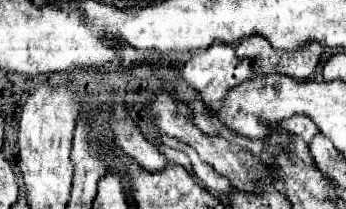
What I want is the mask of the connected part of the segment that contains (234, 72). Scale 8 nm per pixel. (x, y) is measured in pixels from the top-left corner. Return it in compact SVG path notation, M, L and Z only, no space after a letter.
M213 44L213 48L209 48L209 52L201 52L193 60L187 60L179 72L181 72L181 78L187 82L187 86L193 88L195 92L199 92L205 106L209 106L213 110L217 108L217 104L221 104L221 100L229 88L233 88L233 86L241 84L243 80L247 80L249 76L253 76L253 68L249 68L249 64L241 64L241 60L237 60L237 56L235 56L235 50L227 44Z

